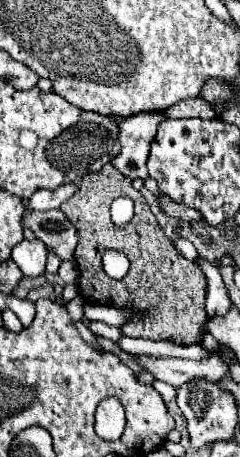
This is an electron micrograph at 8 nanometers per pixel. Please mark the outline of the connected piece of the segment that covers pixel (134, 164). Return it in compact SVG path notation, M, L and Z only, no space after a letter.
M160 112L152 114L134 114L120 124L120 152L110 160L110 164L130 180L148 178L146 158L150 142L156 134L158 124L166 120Z

